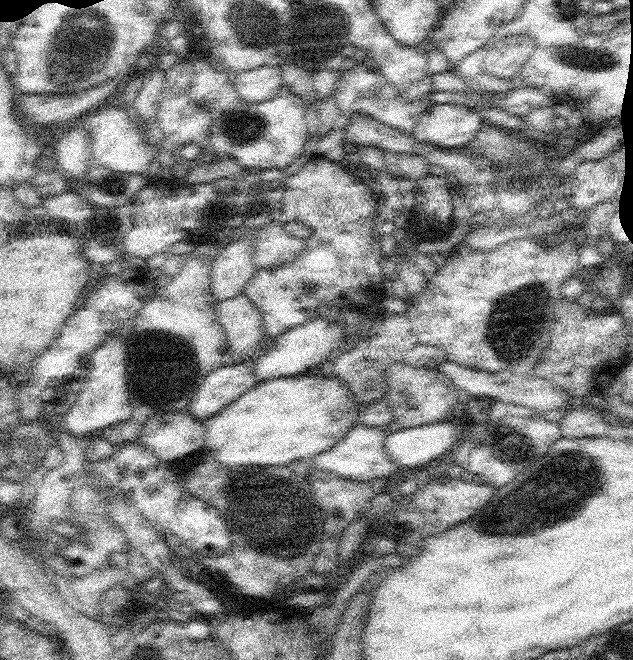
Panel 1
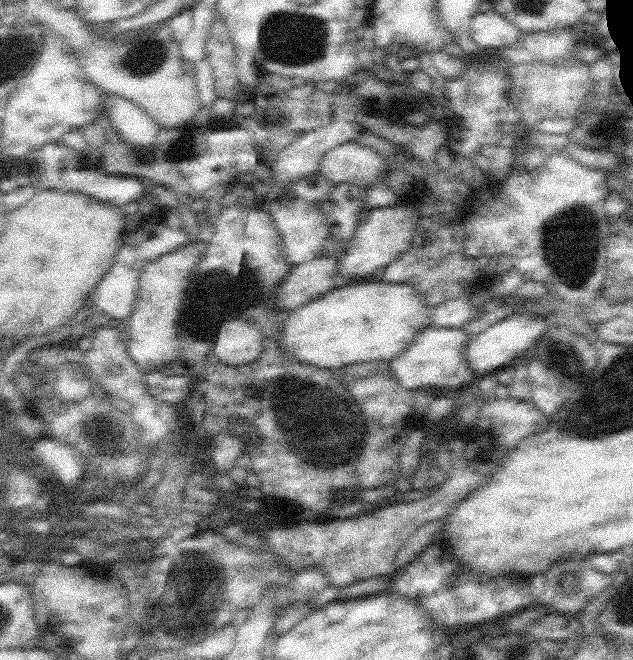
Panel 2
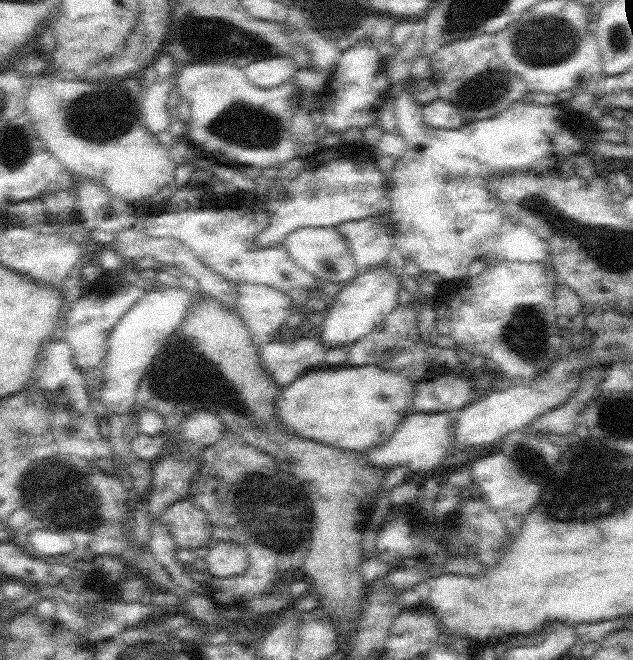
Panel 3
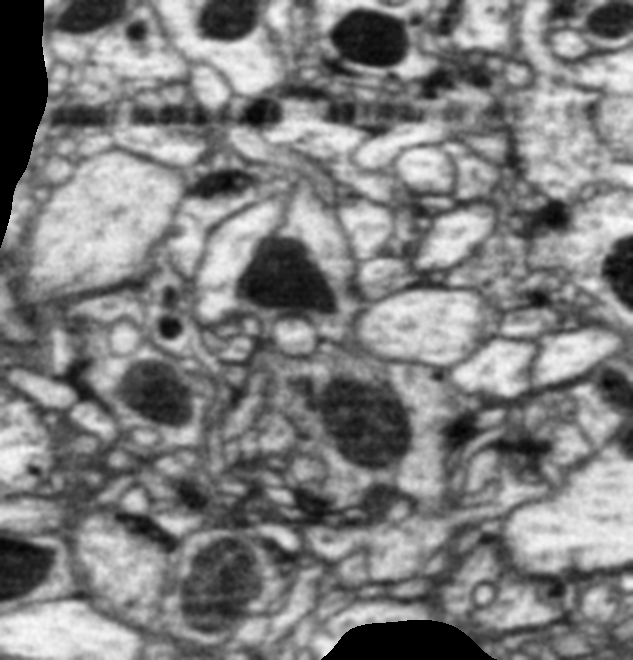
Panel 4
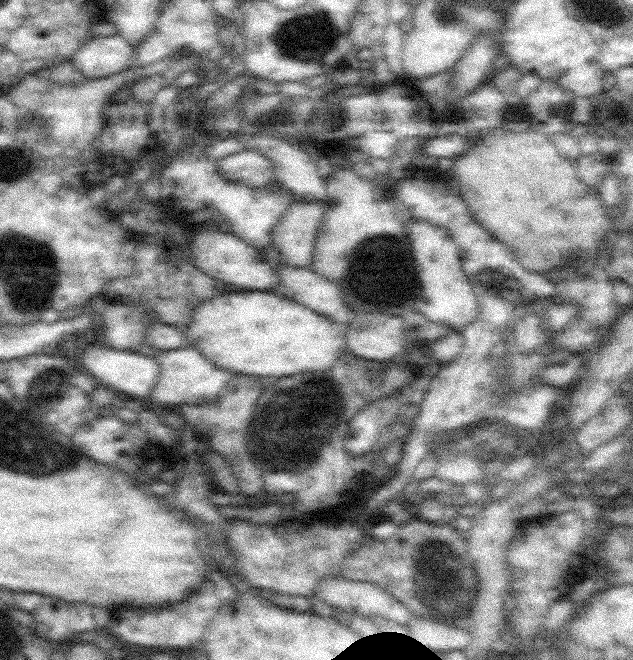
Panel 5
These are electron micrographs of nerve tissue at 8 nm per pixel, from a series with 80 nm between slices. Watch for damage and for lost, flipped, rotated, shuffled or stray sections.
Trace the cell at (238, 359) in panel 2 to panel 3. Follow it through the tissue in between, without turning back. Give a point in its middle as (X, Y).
(202, 427)

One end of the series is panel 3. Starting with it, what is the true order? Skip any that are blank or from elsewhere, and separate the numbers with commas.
3, 4, 2, 5, 1

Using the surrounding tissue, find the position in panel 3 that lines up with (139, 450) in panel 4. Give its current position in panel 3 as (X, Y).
(50, 555)

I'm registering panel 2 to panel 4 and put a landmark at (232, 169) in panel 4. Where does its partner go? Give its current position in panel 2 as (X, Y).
(162, 207)

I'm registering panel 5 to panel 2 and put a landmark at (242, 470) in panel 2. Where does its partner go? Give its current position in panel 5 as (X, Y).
(377, 464)

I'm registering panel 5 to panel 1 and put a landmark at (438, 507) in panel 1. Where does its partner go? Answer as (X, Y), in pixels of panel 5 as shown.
(129, 438)

